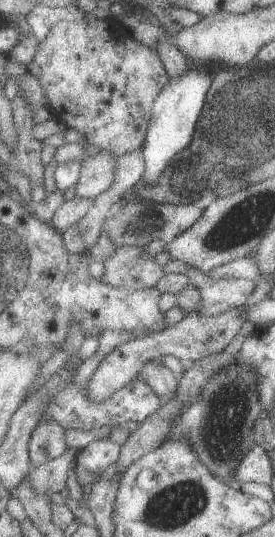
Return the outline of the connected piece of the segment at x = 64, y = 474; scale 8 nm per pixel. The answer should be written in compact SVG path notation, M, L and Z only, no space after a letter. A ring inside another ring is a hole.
M70 448L64 456L33 469L30 476L33 488L40 495L47 494L49 497L62 493L68 486L70 469L76 469L81 450L82 448Z

